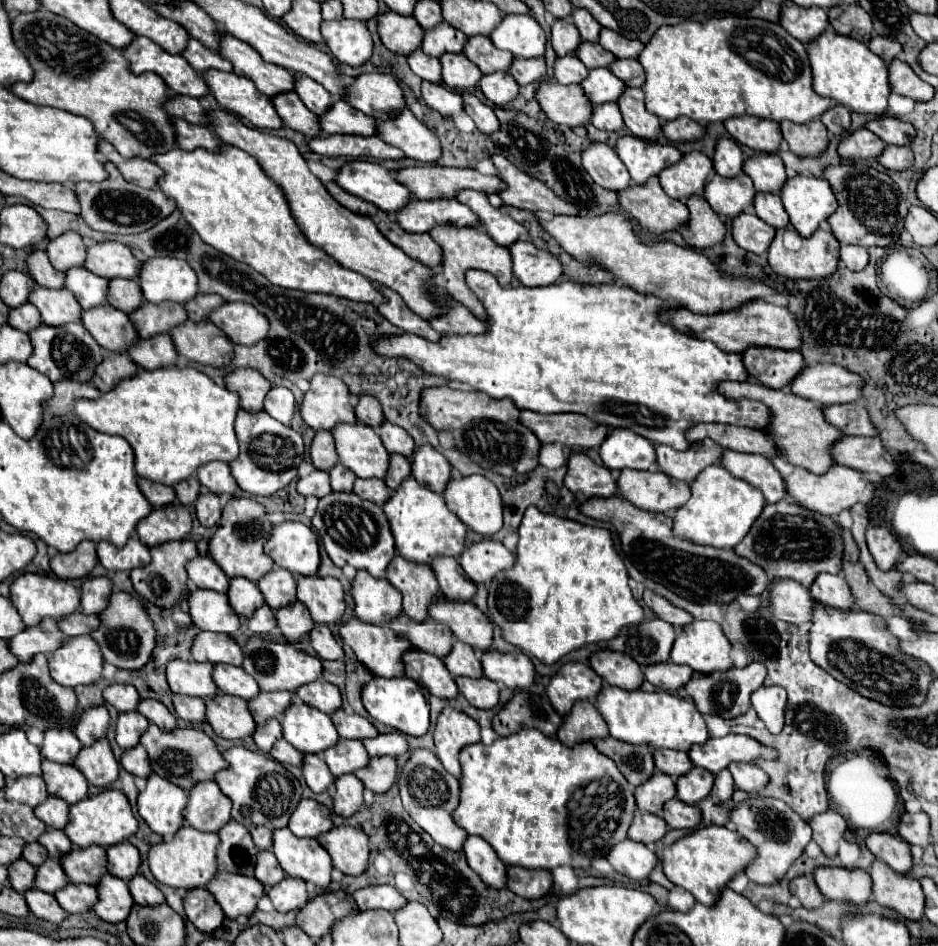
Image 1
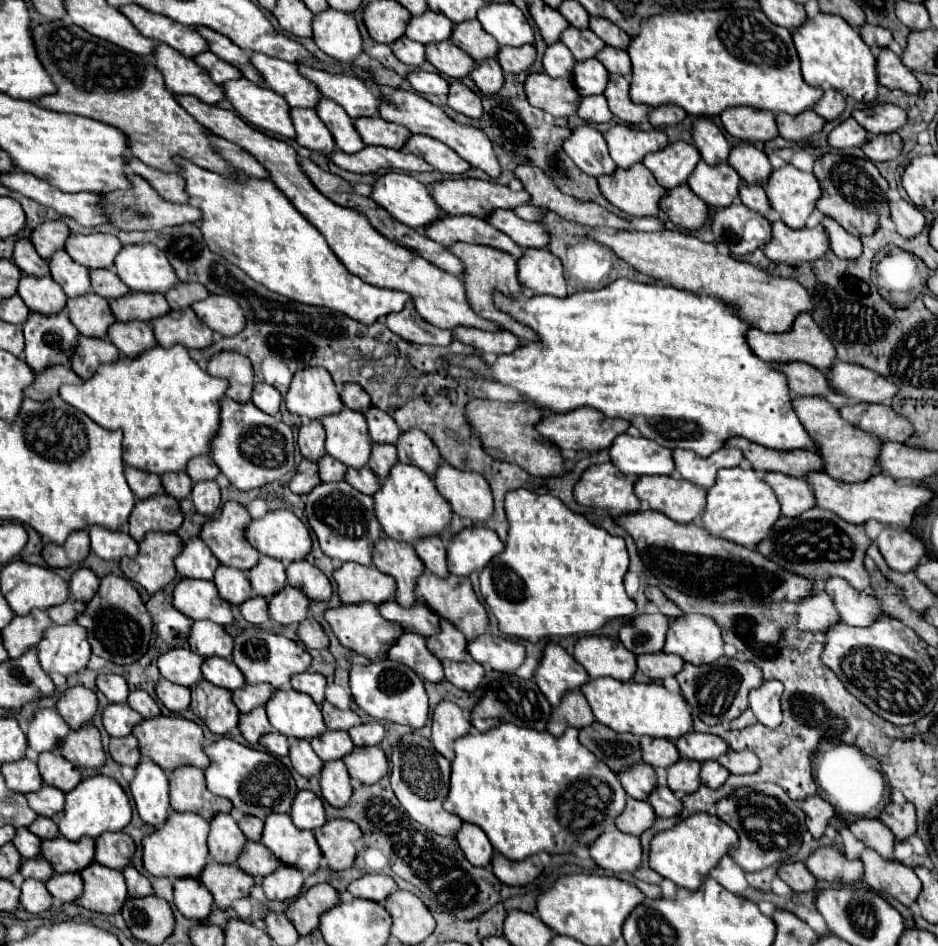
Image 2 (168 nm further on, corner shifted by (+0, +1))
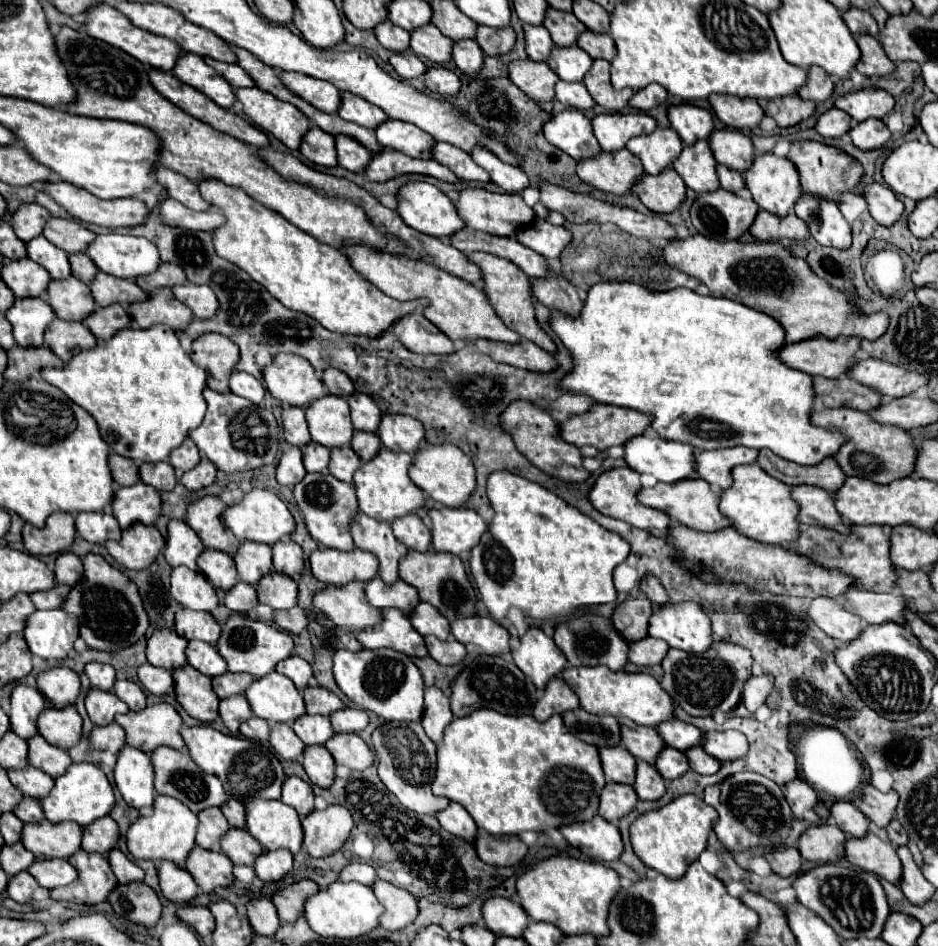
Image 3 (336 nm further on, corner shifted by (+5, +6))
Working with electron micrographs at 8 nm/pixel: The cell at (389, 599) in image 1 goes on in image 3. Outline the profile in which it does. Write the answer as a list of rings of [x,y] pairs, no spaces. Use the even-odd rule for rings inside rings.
[[[317,549],[309,557],[311,573],[315,579],[329,585],[343,585],[349,581],[363,581],[377,577],[377,557],[369,551],[337,551],[337,549]]]

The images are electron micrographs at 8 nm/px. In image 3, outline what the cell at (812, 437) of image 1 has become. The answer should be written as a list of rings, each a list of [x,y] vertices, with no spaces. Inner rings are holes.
[[[853,409],[813,411],[811,421],[817,427],[829,429],[829,431],[841,431],[849,437],[849,443],[841,447],[841,451],[835,455],[835,461],[839,463],[839,467],[845,471],[847,477],[863,477],[863,479],[873,479],[873,483],[879,483],[879,485],[889,485],[895,479],[913,475],[919,447],[905,429],[877,423],[867,413],[853,411]]]

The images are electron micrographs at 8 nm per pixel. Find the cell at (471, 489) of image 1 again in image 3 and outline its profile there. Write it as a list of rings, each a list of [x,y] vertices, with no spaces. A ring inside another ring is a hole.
[[[443,443],[443,445],[425,445],[413,455],[413,463],[409,467],[411,481],[425,491],[437,503],[447,507],[465,505],[469,495],[475,491],[475,467],[469,455],[465,455],[457,445]]]

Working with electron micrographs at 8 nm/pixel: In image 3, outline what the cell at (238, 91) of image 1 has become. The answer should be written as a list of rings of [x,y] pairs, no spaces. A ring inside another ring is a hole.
[[[259,87],[237,89],[237,101],[243,105],[243,111],[255,121],[257,127],[277,137],[283,145],[297,151],[305,133],[309,131],[309,119],[291,103],[279,101]]]

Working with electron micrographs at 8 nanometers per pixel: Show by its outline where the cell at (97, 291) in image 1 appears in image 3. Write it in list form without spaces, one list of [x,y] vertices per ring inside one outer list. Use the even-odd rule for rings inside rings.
[[[43,235],[27,241],[25,247],[27,247],[27,255],[35,263],[45,267],[53,279],[67,279],[71,275],[67,253],[53,247],[53,243],[49,243]]]

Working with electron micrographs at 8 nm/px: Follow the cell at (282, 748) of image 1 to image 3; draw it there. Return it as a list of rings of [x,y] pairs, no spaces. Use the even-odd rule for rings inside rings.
[[[251,717],[239,725],[239,733],[253,741],[267,741],[269,723],[265,723],[265,719],[261,719],[261,717]]]

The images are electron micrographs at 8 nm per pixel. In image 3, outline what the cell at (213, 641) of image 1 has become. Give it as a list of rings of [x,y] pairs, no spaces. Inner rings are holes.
[[[181,607],[175,613],[175,631],[185,639],[199,639],[215,645],[221,635],[221,625],[207,611],[193,611]]]

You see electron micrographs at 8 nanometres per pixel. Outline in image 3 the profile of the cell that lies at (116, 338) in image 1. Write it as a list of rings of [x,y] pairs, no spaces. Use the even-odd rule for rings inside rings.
[[[73,275],[67,279],[51,279],[45,299],[53,307],[55,315],[65,321],[83,321],[95,307],[89,287]]]

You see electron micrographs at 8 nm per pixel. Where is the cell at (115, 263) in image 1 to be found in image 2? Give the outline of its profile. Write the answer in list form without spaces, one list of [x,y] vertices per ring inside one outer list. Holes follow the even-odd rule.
[[[88,234],[88,236],[70,236],[66,242],[66,252],[86,268],[114,268],[114,258],[122,250],[122,244],[112,234]]]

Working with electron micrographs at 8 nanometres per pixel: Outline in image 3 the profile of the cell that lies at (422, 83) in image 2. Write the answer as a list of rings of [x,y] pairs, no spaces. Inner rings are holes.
[[[393,53],[391,55],[391,59],[389,59],[389,63],[393,65],[393,69],[399,73],[399,77],[403,77],[403,79],[413,79],[413,77],[421,77],[423,73],[425,73],[425,65],[423,65],[423,61],[417,57],[417,55],[413,55],[413,53]]]

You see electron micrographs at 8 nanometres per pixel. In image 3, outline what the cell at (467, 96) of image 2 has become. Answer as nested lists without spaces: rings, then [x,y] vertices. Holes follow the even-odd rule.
[[[429,67],[423,73],[423,81],[431,93],[439,93],[439,95],[453,95],[461,89],[459,77],[447,67]]]

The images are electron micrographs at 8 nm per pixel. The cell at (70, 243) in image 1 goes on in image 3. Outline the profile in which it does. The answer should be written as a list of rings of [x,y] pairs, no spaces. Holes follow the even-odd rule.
[[[23,203],[11,217],[11,227],[15,231],[15,235],[21,241],[33,239],[37,235],[41,235],[47,219],[49,219],[49,211],[41,205],[35,203]]]

